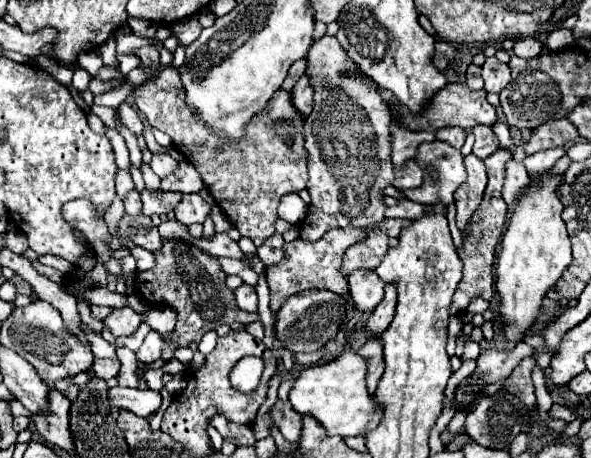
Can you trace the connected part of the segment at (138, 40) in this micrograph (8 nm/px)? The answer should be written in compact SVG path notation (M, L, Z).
M124 33L116 35L118 55L134 55L134 51L138 51L140 47L144 47L148 43L154 43L154 41L142 39L142 37L136 37L136 35L124 35Z

